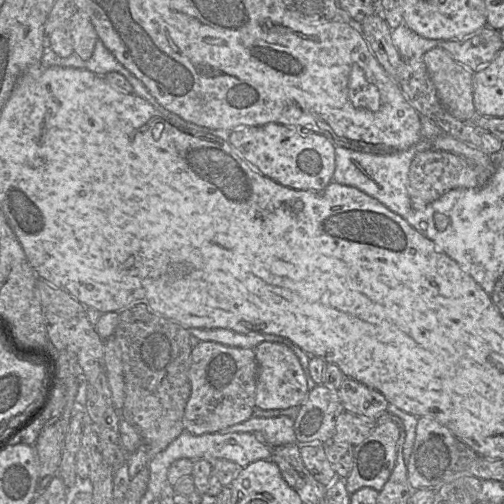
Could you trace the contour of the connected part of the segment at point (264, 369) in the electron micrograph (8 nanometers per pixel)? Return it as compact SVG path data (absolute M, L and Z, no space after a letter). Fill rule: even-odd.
M263 342L254 348L258 363L255 404L263 410L301 406L309 393L307 380L298 357L285 344Z

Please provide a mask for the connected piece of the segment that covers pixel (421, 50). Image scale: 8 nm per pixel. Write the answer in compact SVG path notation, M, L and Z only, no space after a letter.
M405 24L392 30L391 38L401 57L407 61L423 61L424 54L446 40L431 40L419 36Z

